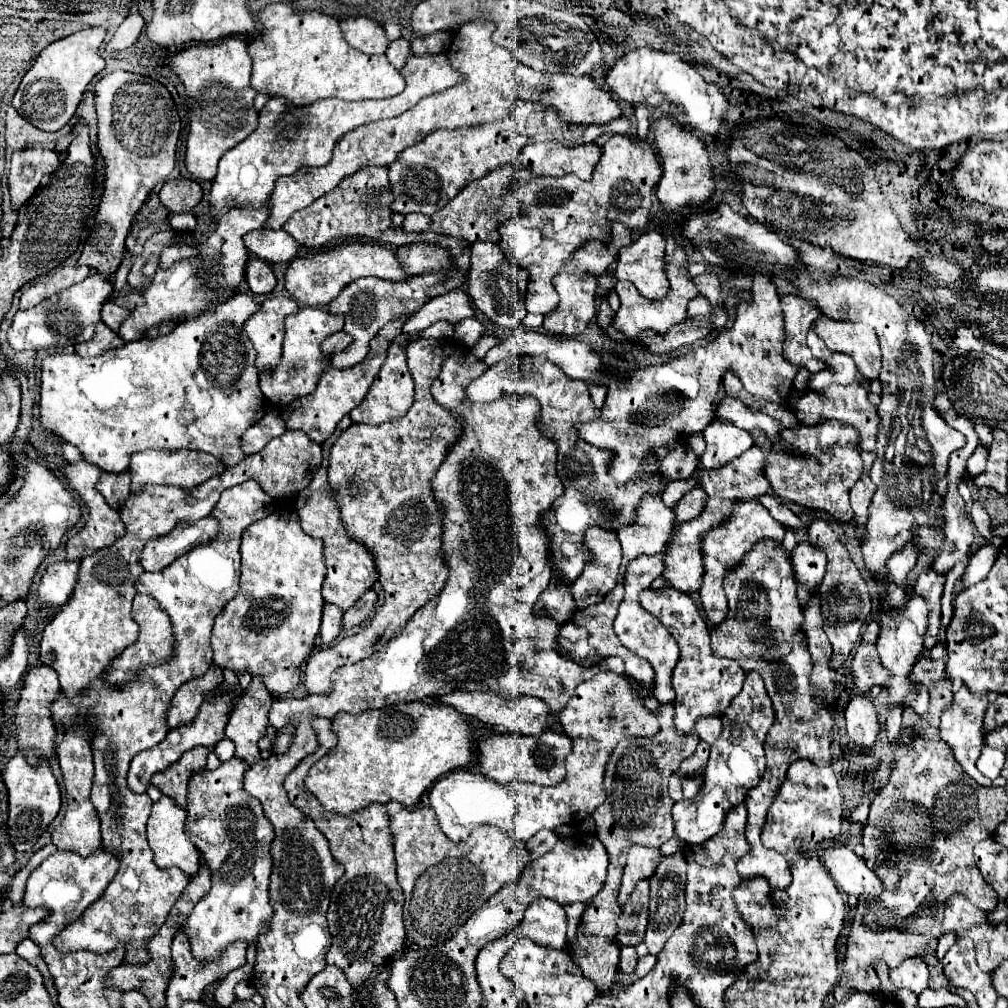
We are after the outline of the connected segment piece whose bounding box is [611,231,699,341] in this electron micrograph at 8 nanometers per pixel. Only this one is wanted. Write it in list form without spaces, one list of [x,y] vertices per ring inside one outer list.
[[[663,231],[665,239],[667,239],[667,259],[669,259],[669,283],[671,283],[671,291],[669,295],[663,299],[663,301],[649,301],[645,299],[641,293],[636,289],[636,287],[629,281],[620,280],[618,281],[615,292],[619,295],[621,299],[621,309],[617,311],[617,315],[613,317],[611,325],[613,329],[621,331],[627,341],[637,341],[641,337],[643,331],[655,331],[659,335],[667,333],[673,325],[679,325],[679,323],[685,323],[687,319],[687,303],[691,299],[695,299],[699,295],[697,287],[693,285],[689,273],[687,273],[687,255],[683,249],[679,249],[677,241],[671,237],[669,231]]]

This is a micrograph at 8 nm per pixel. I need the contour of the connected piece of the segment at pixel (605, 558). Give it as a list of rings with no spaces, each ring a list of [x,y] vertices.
[[[589,527],[585,533],[585,545],[591,551],[593,559],[587,561],[583,573],[571,583],[571,595],[579,609],[599,603],[617,585],[617,571],[621,565],[621,543],[619,543],[617,531],[609,531],[603,527]]]

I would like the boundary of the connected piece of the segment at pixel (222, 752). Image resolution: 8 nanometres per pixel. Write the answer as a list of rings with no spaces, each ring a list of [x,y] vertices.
[[[221,739],[217,745],[215,745],[215,753],[217,753],[217,757],[221,759],[221,761],[227,761],[227,759],[231,759],[233,755],[235,755],[235,745],[233,745],[233,741],[231,739]]]

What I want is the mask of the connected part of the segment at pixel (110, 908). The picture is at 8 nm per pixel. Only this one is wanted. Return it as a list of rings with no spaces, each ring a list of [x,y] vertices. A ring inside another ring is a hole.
[[[245,481],[245,483],[239,483],[235,487],[225,489],[221,493],[213,513],[211,513],[213,517],[219,519],[219,527],[221,527],[219,535],[211,543],[187,551],[183,557],[179,557],[173,565],[165,567],[163,571],[143,573],[141,579],[137,581],[137,593],[147,593],[155,597],[157,602],[171,617],[171,625],[173,625],[173,655],[167,661],[163,661],[163,663],[143,667],[123,687],[109,685],[107,673],[109,673],[111,667],[107,667],[103,671],[103,675],[99,675],[97,679],[91,681],[89,689],[81,691],[75,697],[67,697],[61,691],[57,695],[57,699],[53,701],[53,705],[51,705],[53,723],[55,723],[59,733],[65,733],[69,727],[85,725],[85,723],[91,729],[91,749],[93,749],[93,759],[95,759],[95,781],[93,781],[93,789],[91,789],[91,803],[95,805],[99,821],[101,821],[103,849],[119,859],[119,871],[117,871],[115,879],[109,883],[109,887],[105,889],[103,897],[97,899],[93,905],[89,905],[85,909],[85,913],[79,917],[79,921],[71,923],[69,927],[65,927],[55,937],[53,943],[65,953],[81,951],[81,949],[87,949],[87,951],[93,951],[93,953],[107,953],[115,945],[123,943],[125,945],[125,963],[143,963],[145,959],[149,959],[149,955],[145,951],[145,943],[165,923],[173,903],[177,901],[177,897],[181,895],[181,891],[189,883],[189,877],[181,869],[175,869],[175,867],[173,869],[161,869],[161,867],[157,867],[153,863],[155,861],[153,859],[153,851],[151,851],[151,847],[147,843],[147,837],[145,837],[145,823],[147,823],[147,817],[151,813],[153,801],[149,799],[147,793],[139,795],[139,793],[133,793],[127,787],[127,771],[129,771],[131,759],[139,751],[159,745],[165,739],[165,735],[169,733],[169,729],[165,725],[165,715],[167,715],[167,707],[169,707],[169,701],[173,697],[173,691],[177,691],[177,687],[181,687],[189,679],[203,675],[209,669],[209,665],[213,663],[213,651],[211,651],[211,645],[209,645],[213,619],[219,615],[219,611],[225,607],[225,603],[231,601],[239,593],[239,571],[241,571],[239,545],[241,545],[241,535],[251,523],[271,515],[273,511],[275,511],[275,499],[265,495],[265,491],[261,491],[261,487],[255,481]]]

